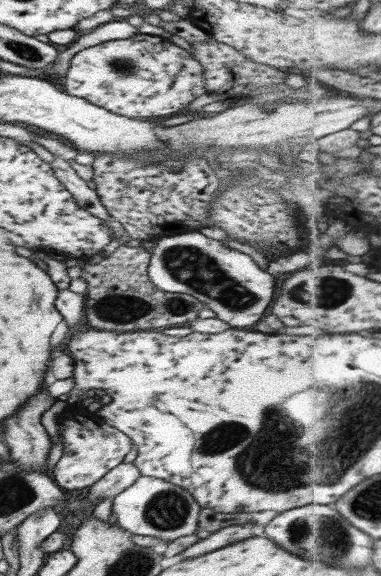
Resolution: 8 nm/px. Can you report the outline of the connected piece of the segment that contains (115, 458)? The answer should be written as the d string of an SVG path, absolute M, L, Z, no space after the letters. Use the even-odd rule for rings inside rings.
M60 418L59 420L59 423L62 422L65 427L61 433L63 450L60 459L57 460L52 469L52 479L60 489L65 488L71 491L91 486L107 471L120 464L125 454L129 452L132 442L120 430L114 429L103 421L99 422L99 420L95 420L95 424L93 424L93 428L95 428L95 444L93 446L73 446L73 444L77 444L79 432L77 432L77 428L67 428L69 420L75 420L75 418Z

